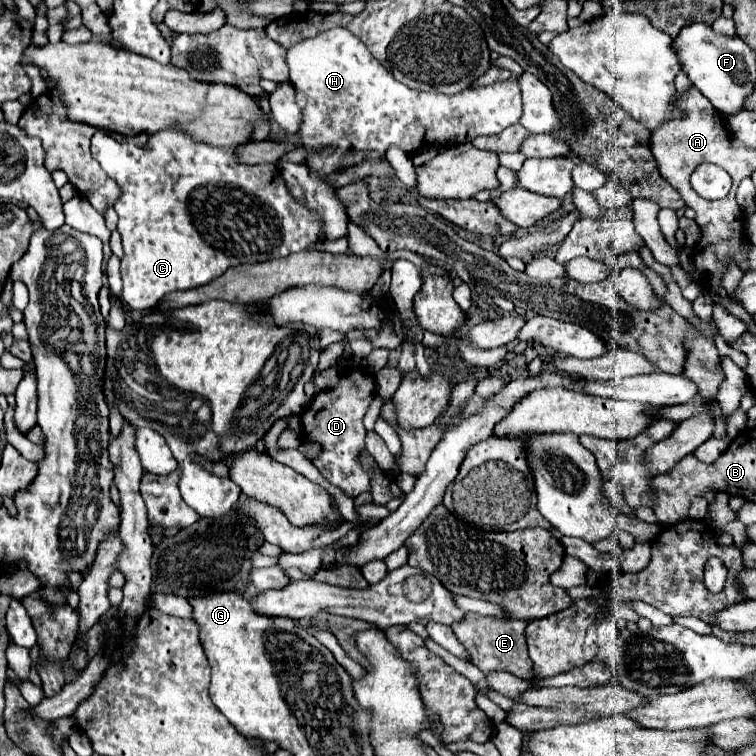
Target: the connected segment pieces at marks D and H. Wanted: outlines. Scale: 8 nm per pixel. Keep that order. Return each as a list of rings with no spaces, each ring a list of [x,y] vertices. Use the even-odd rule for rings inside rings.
[[[357,369],[343,375],[337,387],[317,393],[303,413],[305,435],[323,447],[321,455],[313,463],[317,465],[319,471],[323,471],[325,479],[329,479],[335,487],[343,489],[347,495],[359,495],[363,491],[369,491],[369,473],[361,469],[359,451],[365,447],[363,415],[369,409],[373,397],[375,397],[373,373]]]
[[[341,27],[323,31],[313,39],[305,39],[289,47],[285,63],[289,67],[291,85],[307,95],[307,105],[303,109],[303,121],[299,129],[303,149],[307,151],[305,163],[323,175],[329,175],[341,167],[359,167],[365,161],[385,161],[389,147],[399,147],[407,155],[415,155],[421,147],[449,147],[453,143],[469,143],[481,135],[501,133],[521,119],[521,87],[517,85],[517,77],[483,87],[469,87],[457,95],[421,93],[419,89],[409,89],[407,85],[399,83],[353,33]],[[325,147],[331,147],[333,153],[319,153]]]

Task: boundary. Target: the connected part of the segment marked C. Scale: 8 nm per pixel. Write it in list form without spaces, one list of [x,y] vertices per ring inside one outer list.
[[[177,127],[159,131],[149,137],[145,147],[137,147],[115,141],[109,133],[99,129],[91,139],[91,153],[99,161],[101,169],[123,189],[121,199],[115,203],[115,211],[119,215],[117,231],[121,233],[125,251],[121,259],[121,299],[129,309],[155,309],[171,291],[207,285],[229,267],[243,265],[247,261],[261,263],[281,259],[291,253],[305,251],[309,245],[323,239],[319,215],[293,201],[281,181],[279,169],[275,165],[243,165],[235,157],[235,147],[197,143]]]

